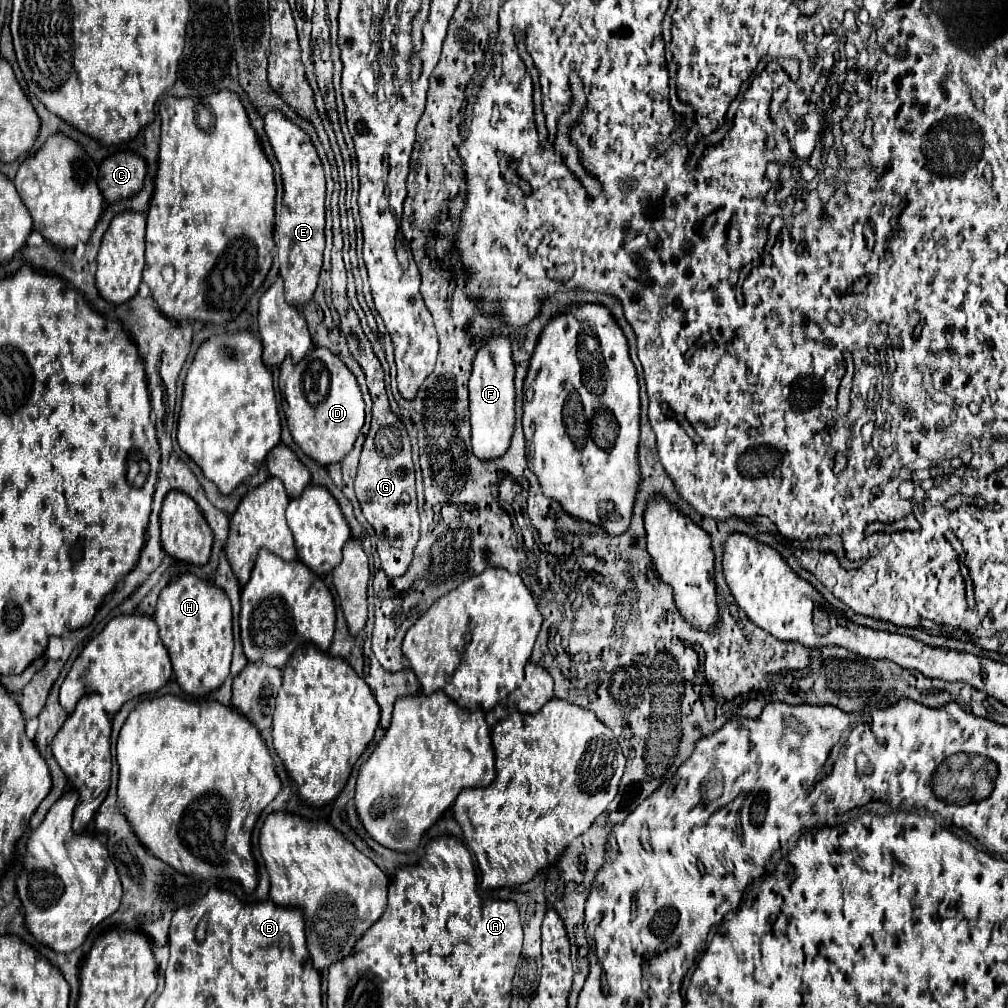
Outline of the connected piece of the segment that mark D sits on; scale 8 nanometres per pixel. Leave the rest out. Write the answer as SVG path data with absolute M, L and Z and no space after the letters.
M312 347L300 363L282 363L278 385L288 403L286 421L290 433L300 449L324 467L342 461L364 425L364 399L356 377L340 357L326 347Z

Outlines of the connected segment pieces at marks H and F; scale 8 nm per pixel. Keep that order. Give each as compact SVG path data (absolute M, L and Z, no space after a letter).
M184 573L162 589L154 621L170 653L176 681L186 693L206 695L224 683L230 673L234 651L232 607L224 589L210 581L198 579L192 573Z
M504 335L484 339L472 361L470 375L470 425L472 449L480 459L496 459L506 453L514 431L514 361L512 343Z

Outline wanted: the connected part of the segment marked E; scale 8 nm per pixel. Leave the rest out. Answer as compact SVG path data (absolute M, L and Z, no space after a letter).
M278 109L268 111L264 115L264 129L276 153L276 159L282 167L282 181L284 181L284 217L280 221L278 239L276 239L280 275L284 277L286 301L294 307L302 307L304 303L308 303L308 299L312 299L312 293L318 285L318 275L322 269L322 253L326 245L324 171L310 137L296 123L284 117L284 113L280 113Z

